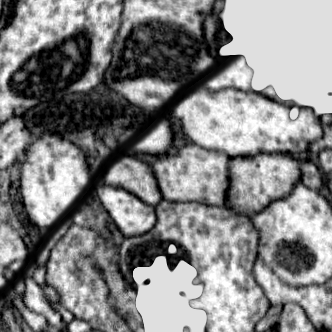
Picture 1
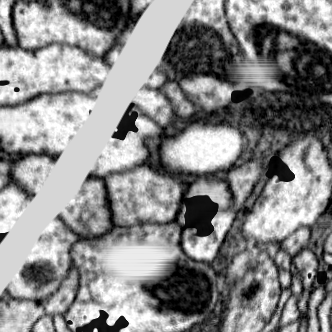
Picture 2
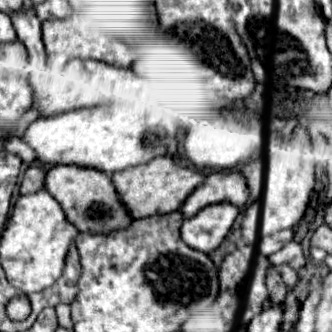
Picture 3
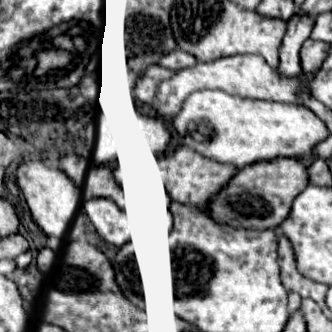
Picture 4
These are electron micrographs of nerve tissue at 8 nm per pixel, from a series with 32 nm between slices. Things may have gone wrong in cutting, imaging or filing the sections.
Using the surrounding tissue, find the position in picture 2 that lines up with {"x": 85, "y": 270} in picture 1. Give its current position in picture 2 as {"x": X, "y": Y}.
{"x": 246, "y": 293}

